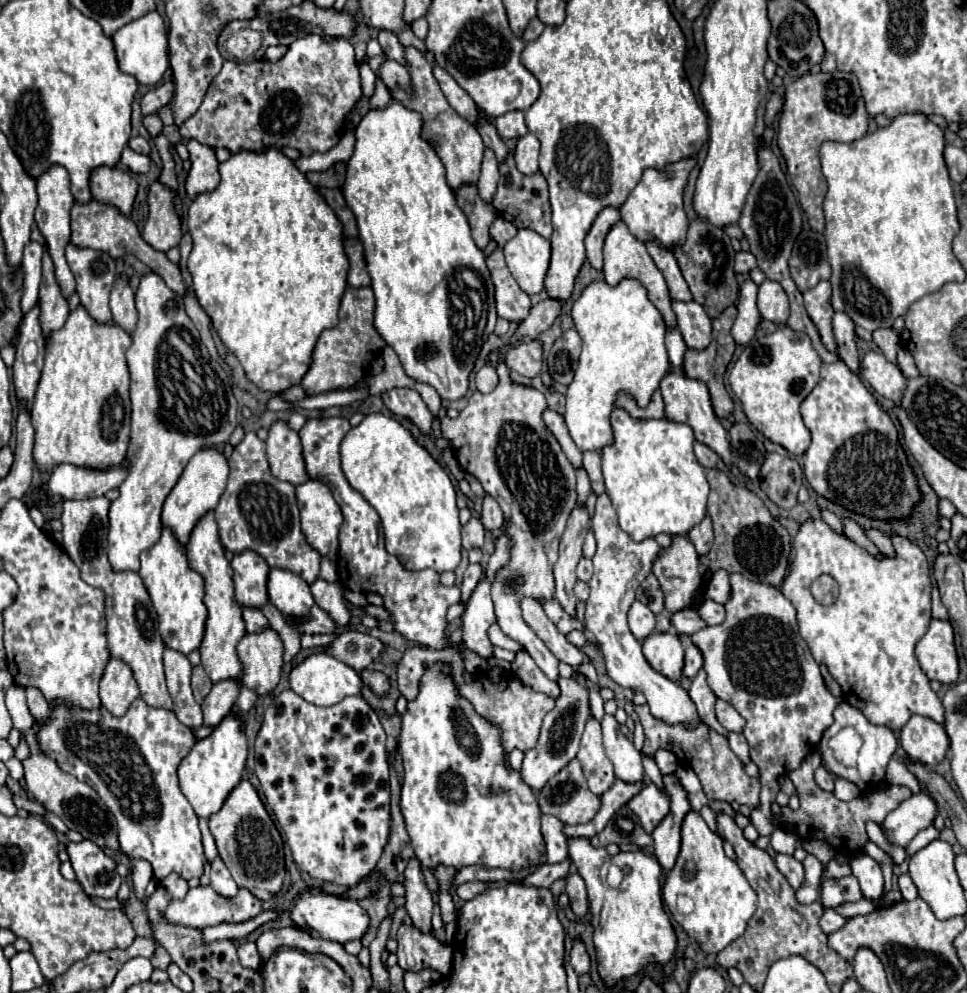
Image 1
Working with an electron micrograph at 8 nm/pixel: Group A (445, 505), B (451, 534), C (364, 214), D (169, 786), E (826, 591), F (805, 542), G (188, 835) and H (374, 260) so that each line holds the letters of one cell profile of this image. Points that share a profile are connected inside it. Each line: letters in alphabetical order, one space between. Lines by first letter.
A B
C H
D G
E
F

